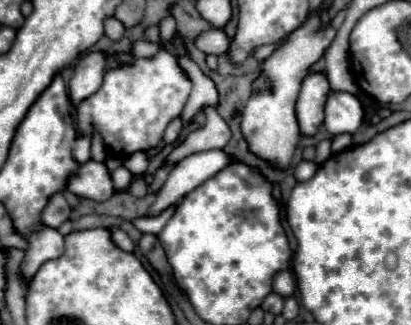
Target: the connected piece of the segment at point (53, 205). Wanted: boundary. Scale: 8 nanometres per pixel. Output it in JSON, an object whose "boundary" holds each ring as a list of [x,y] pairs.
{"boundary":[[[55,193],[55,195],[49,199],[47,207],[43,209],[41,219],[43,219],[43,223],[45,223],[47,227],[55,227],[55,229],[57,229],[61,223],[65,223],[65,221],[69,219],[69,215],[71,215],[69,203],[65,201],[65,197],[63,197],[61,193]]]}

